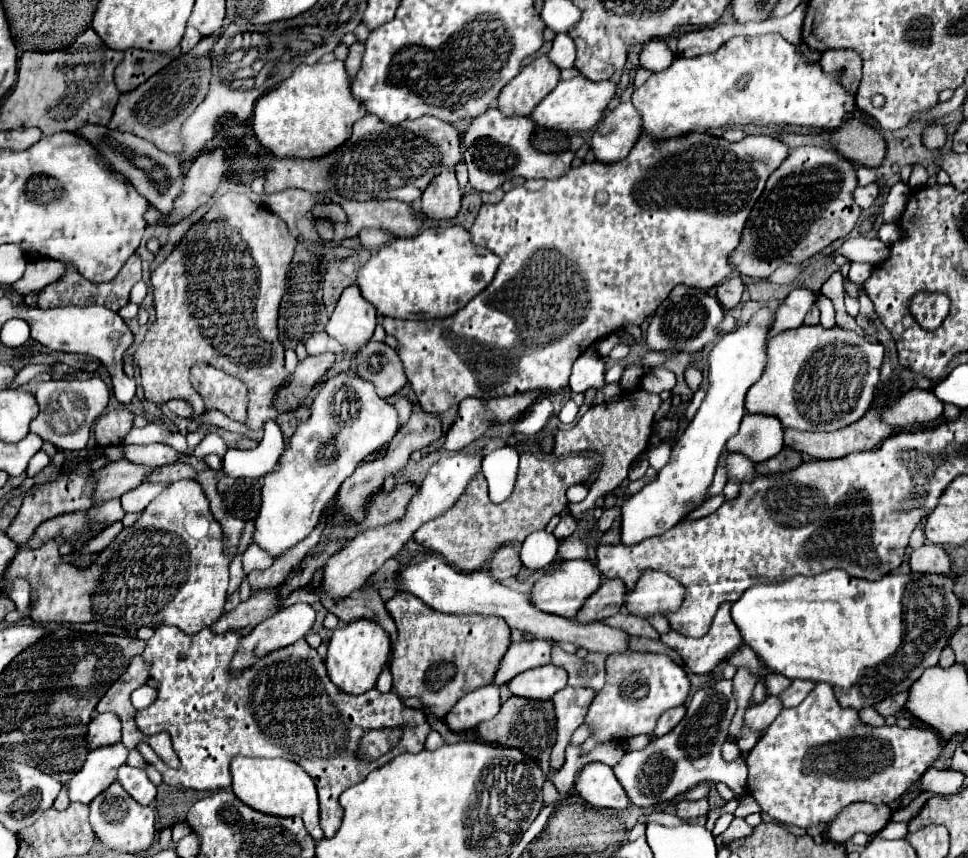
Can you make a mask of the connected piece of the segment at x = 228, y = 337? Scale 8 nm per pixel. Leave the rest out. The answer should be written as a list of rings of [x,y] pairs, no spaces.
[[[223,194],[211,210],[197,222],[183,242],[167,256],[167,260],[151,274],[155,288],[155,312],[157,320],[149,326],[145,340],[137,346],[135,362],[141,370],[145,398],[155,404],[169,402],[171,398],[189,400],[197,414],[203,414],[201,398],[189,384],[189,368],[201,360],[215,364],[241,378],[249,386],[249,416],[247,424],[253,430],[263,428],[267,420],[277,418],[281,412],[273,408],[279,388],[289,380],[289,372],[283,366],[283,346],[279,342],[279,302],[285,294],[287,268],[293,258],[297,240],[289,234],[287,224],[269,208],[251,202],[245,194]]]

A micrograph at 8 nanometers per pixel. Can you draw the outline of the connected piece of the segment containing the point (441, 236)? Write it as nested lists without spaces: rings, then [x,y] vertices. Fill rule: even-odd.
[[[453,224],[447,228],[425,228],[413,238],[395,238],[395,244],[385,244],[359,270],[357,286],[361,288],[363,298],[371,302],[381,316],[401,320],[433,320],[453,316],[473,296],[483,292],[483,288],[493,280],[497,266],[499,258],[491,250],[473,244],[471,234],[463,226]]]

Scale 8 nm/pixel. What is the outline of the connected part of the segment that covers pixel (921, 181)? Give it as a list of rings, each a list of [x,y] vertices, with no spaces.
[[[915,164],[915,170],[913,170],[913,174],[911,174],[911,178],[909,178],[909,186],[911,186],[913,190],[917,190],[917,188],[921,188],[921,186],[925,186],[925,182],[927,182],[927,178],[929,178],[929,174],[927,174],[927,170],[925,170],[923,166],[919,166],[919,164]]]

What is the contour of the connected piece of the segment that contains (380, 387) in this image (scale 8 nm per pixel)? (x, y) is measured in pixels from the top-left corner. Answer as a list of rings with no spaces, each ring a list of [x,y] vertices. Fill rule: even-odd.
[[[367,342],[355,354],[357,374],[375,384],[377,394],[387,398],[407,384],[399,354],[383,342]]]

